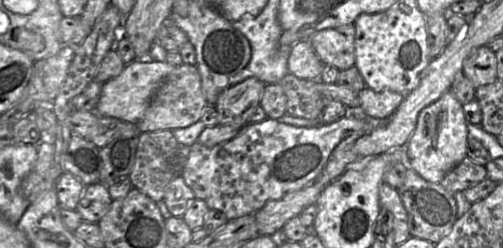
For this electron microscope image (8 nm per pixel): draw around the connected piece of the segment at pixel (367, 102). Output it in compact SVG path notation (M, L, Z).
M365 86L358 92L361 110L372 118L389 118L405 95L390 90L380 92Z

